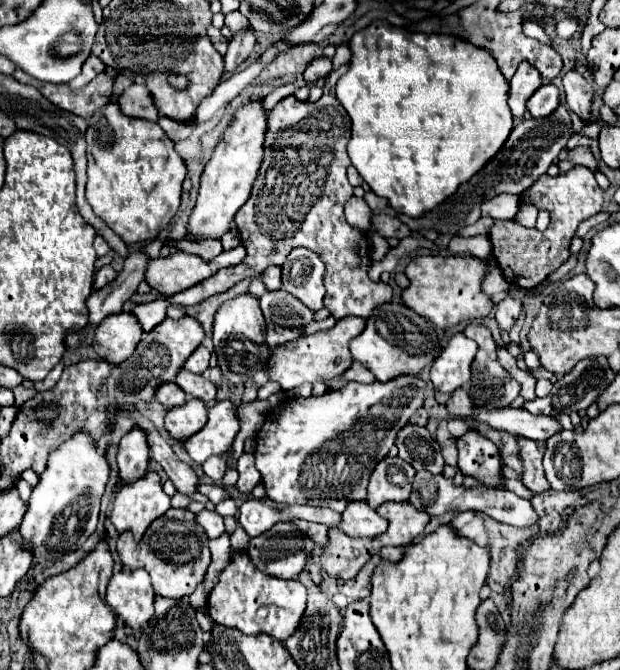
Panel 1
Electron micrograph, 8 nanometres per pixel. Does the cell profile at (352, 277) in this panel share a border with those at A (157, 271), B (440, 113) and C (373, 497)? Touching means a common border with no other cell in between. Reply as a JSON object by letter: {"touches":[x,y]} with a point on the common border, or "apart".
{"A":{"touches":[189,287]},"B":{"touches":[346,113]},"C":"apart"}

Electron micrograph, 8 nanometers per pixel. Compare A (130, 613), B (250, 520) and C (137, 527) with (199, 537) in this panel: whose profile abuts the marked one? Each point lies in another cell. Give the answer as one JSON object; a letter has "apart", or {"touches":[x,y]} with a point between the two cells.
{"A":{"touches":[147,573]},"B":"apart","C":{"touches":[132,535]}}

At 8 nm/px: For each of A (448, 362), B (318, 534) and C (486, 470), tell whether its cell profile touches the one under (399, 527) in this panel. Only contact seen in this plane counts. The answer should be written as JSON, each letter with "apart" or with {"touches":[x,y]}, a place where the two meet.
{"A":"apart","B":"apart","C":"apart"}

